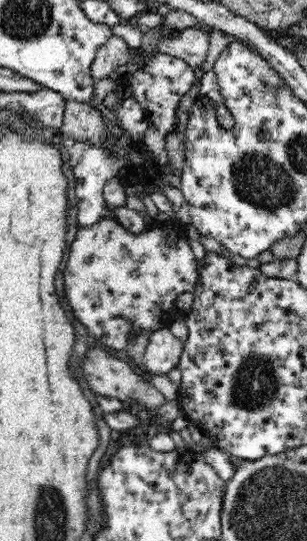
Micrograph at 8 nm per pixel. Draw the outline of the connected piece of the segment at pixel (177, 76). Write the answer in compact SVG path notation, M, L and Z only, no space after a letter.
M154 54L150 56L150 59L148 59L134 75L131 75L126 82L133 92L132 98L136 102L141 103L141 107L147 112L150 124L154 124L158 129L158 132L164 138L166 138L170 133L173 133L173 130L176 128L176 111L178 110L178 106L180 106L180 101L195 83L200 85L200 82L196 82L194 69L189 67L189 63L184 62L180 58L174 58L169 54Z

